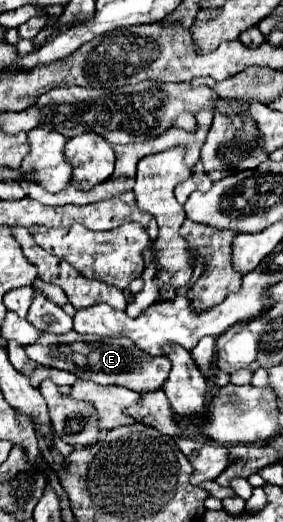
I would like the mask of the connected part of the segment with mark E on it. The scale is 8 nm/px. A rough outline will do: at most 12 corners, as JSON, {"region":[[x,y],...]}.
{"region":[[41,333],[25,353],[99,385],[161,389],[165,357],[129,339]]}

